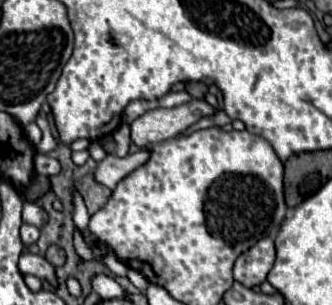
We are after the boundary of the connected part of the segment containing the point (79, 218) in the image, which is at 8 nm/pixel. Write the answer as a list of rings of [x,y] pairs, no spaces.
[[[73,190],[73,220],[75,220],[77,228],[87,228],[89,212],[87,212],[85,202],[83,202],[83,196],[77,190]]]

